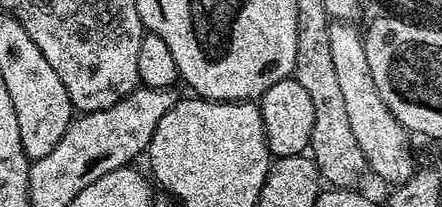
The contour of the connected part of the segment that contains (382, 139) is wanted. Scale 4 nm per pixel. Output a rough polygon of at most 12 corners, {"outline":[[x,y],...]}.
{"outline":[[328,27],[334,72],[368,170],[418,169],[410,134],[386,108],[361,31]]}

